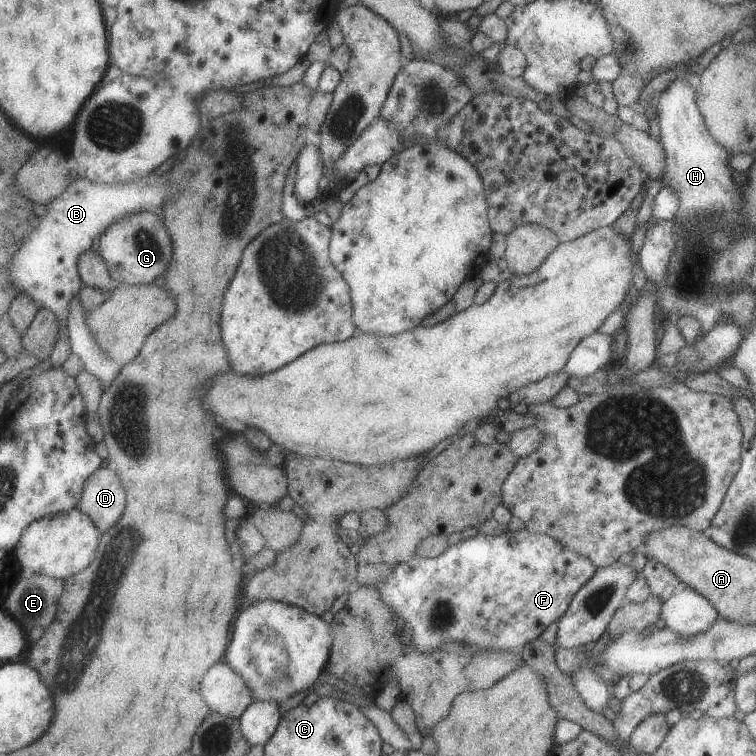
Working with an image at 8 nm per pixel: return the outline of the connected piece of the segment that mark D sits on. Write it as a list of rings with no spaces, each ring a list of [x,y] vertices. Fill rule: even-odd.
[[[107,462],[87,479],[78,507],[96,522],[103,534],[121,520],[127,505],[126,486]]]

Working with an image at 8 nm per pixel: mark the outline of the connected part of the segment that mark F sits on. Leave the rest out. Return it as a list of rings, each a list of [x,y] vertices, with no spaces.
[[[527,529],[506,530],[495,537],[479,534],[460,540],[435,558],[417,554],[387,572],[388,577],[380,583],[379,590],[392,611],[410,625],[414,645],[425,652],[445,649],[448,642],[459,641],[485,650],[519,653],[527,641],[543,632],[550,622],[561,618],[572,596],[593,576],[596,568],[587,557],[547,535]]]

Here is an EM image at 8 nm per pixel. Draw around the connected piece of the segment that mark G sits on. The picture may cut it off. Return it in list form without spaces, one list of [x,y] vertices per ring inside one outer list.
[[[151,210],[139,211],[116,220],[99,236],[98,250],[110,266],[111,276],[119,285],[146,285],[159,280],[173,258],[173,242],[165,222]]]

